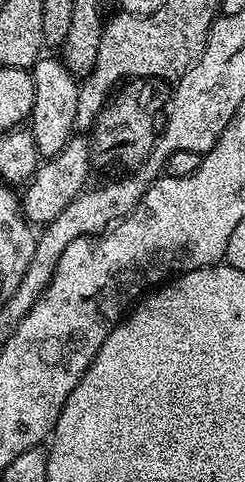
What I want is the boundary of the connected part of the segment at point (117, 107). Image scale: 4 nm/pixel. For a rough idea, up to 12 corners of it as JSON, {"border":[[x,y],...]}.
{"border":[[160,79],[124,83],[89,134],[94,167],[134,168],[168,101]]}

